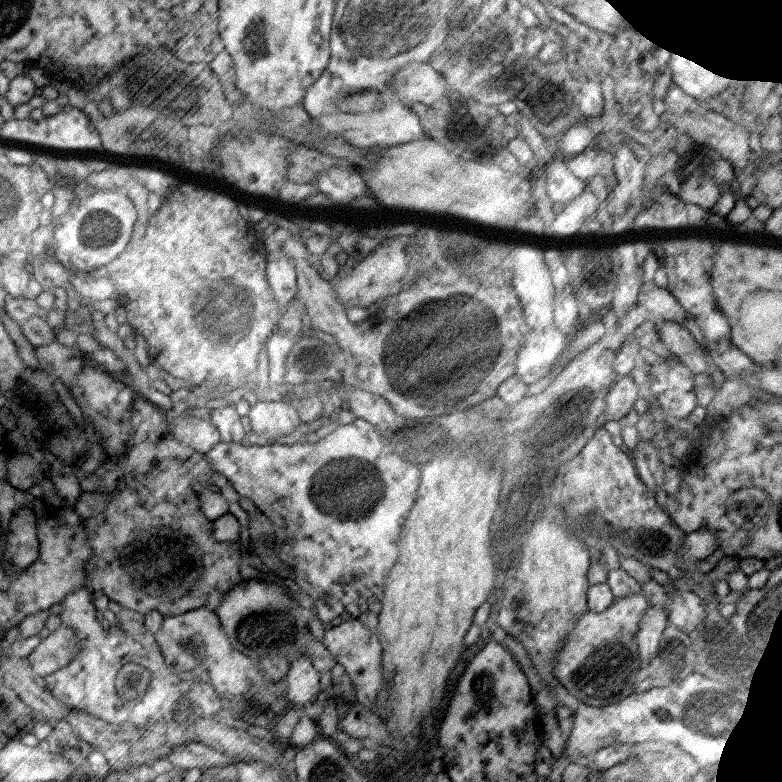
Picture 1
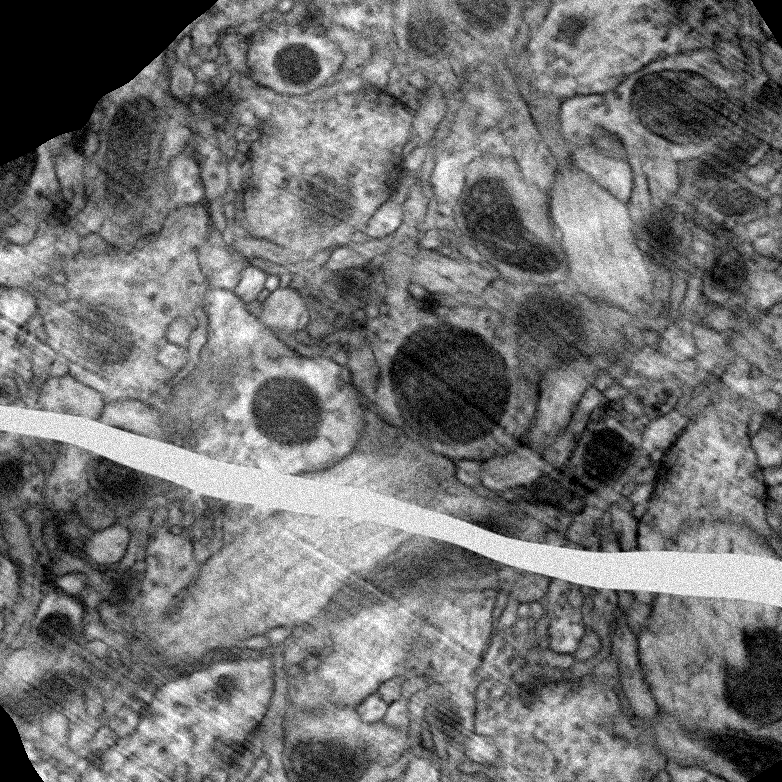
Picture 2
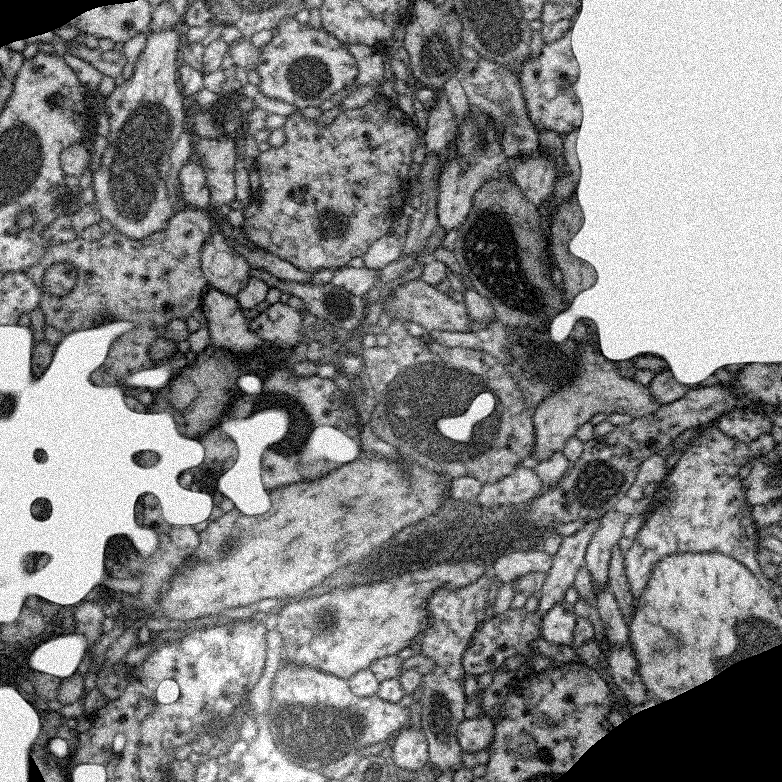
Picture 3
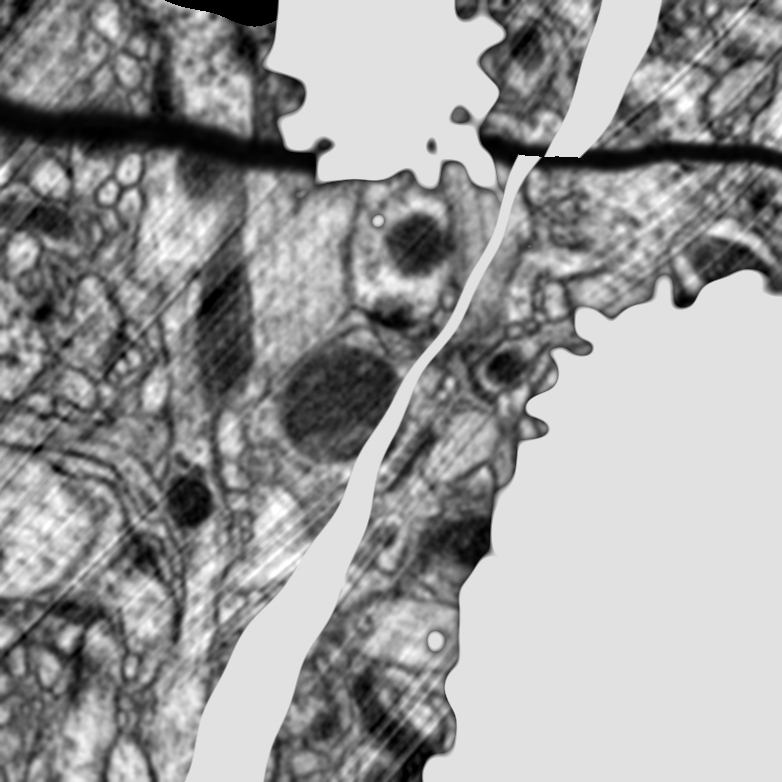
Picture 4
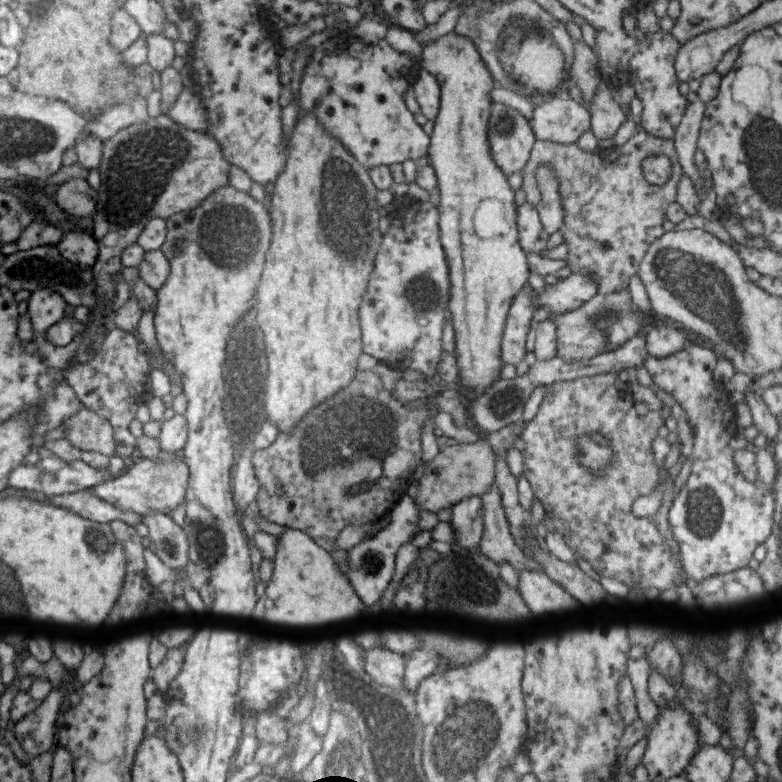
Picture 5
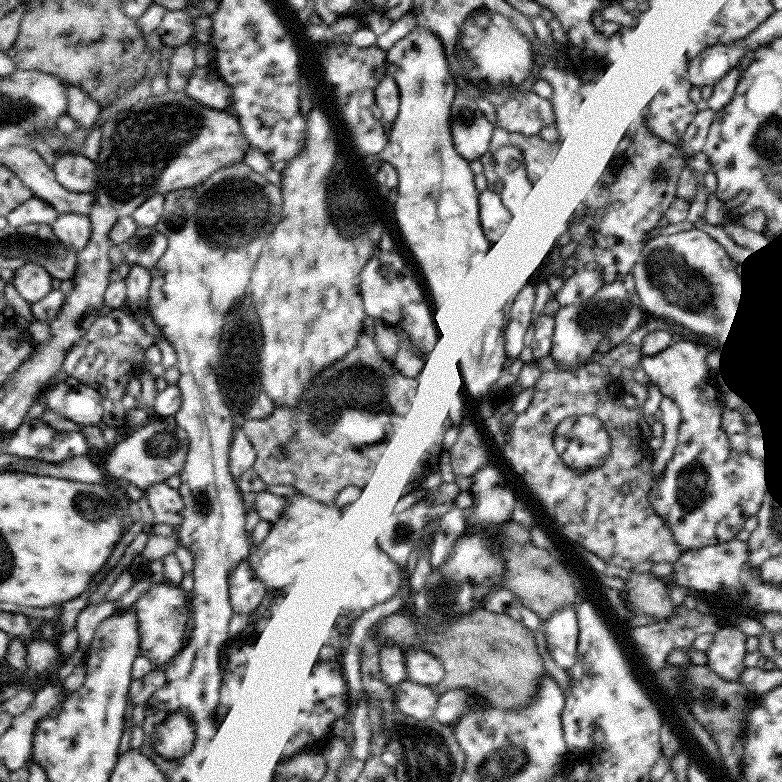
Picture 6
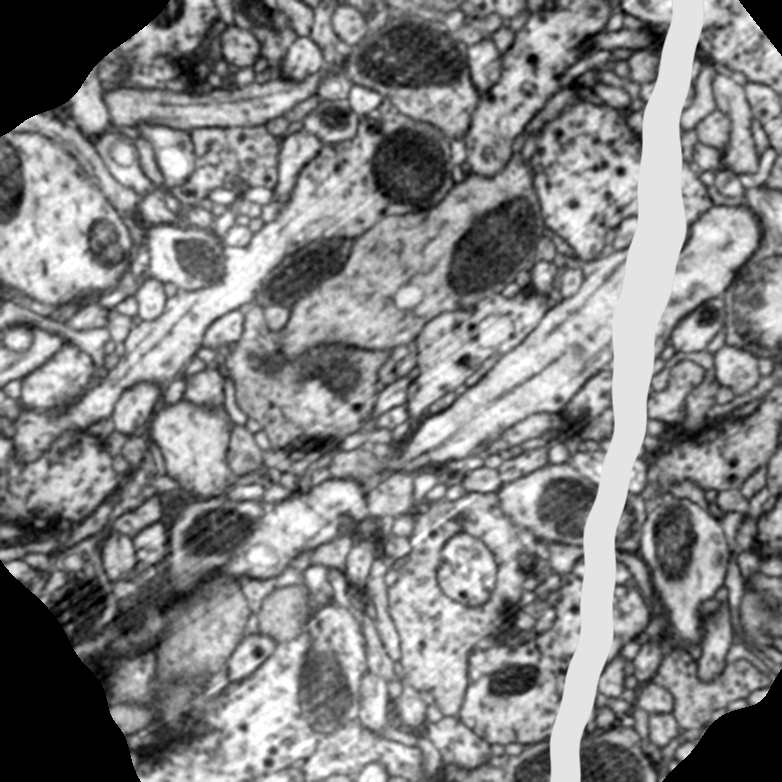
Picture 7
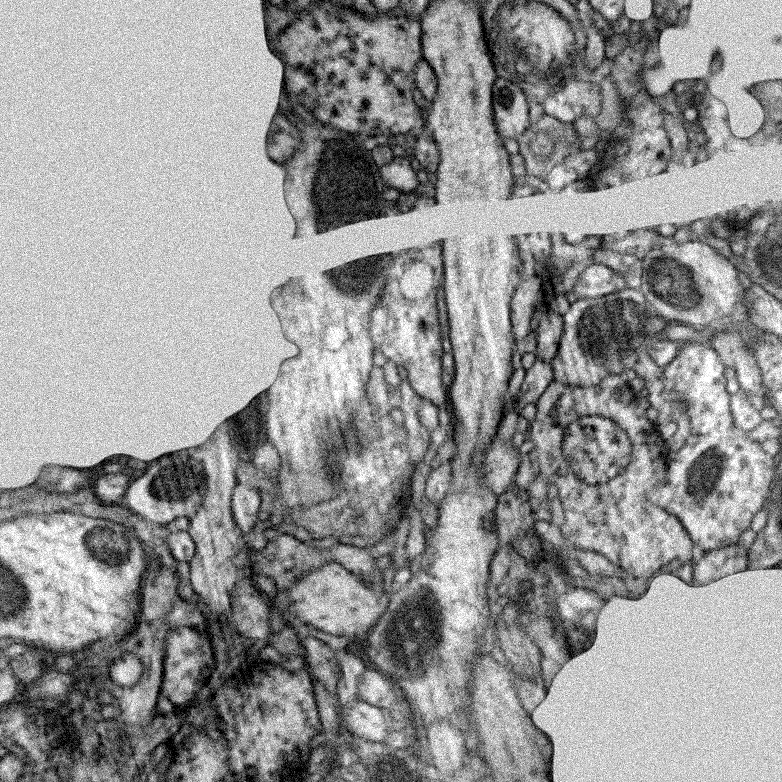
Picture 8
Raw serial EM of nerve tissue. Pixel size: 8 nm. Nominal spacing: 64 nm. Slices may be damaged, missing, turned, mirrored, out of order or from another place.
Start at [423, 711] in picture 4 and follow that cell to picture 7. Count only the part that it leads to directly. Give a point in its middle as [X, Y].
[118, 560]

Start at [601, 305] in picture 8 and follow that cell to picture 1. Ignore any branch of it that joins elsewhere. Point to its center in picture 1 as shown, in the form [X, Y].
[200, 433]

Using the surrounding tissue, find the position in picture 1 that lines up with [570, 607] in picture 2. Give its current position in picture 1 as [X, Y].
[663, 375]

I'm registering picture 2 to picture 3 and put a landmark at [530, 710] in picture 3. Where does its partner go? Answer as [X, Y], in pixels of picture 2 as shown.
[542, 723]

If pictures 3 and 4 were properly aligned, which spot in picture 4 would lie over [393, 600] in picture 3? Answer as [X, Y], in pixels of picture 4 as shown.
[188, 245]

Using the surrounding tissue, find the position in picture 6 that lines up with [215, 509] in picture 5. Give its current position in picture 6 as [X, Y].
[210, 472]

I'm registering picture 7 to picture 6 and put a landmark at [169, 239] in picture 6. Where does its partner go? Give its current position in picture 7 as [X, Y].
[357, 133]

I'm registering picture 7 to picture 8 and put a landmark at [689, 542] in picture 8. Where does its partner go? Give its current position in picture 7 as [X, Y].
[458, 703]

